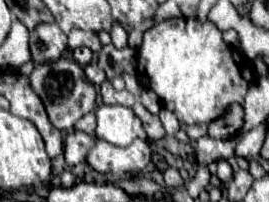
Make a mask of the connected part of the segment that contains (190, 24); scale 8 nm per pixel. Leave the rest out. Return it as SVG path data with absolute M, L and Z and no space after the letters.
M167 19L163 23L155 23L151 29L145 31L143 43L139 47L139 57L145 59L145 73L149 77L149 87L159 95L163 107L171 109L179 123L185 125L209 125L211 121L223 117L231 103L243 103L243 97L249 89L249 79L245 73L253 73L249 61L245 61L233 47L229 47L221 31L211 21L191 19Z

